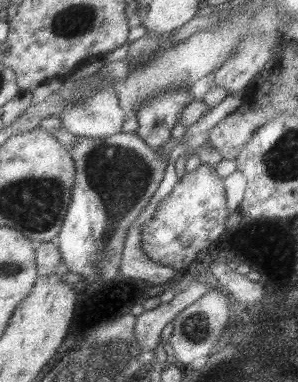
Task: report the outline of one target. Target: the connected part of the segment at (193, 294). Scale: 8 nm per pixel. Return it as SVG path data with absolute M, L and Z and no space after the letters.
M194 281L189 283L188 288L174 294L173 298L166 303L160 303L153 309L145 310L137 315L134 323L134 338L138 344L138 351L154 350L160 341L162 328L171 322L183 308L198 300L206 293L206 284Z

